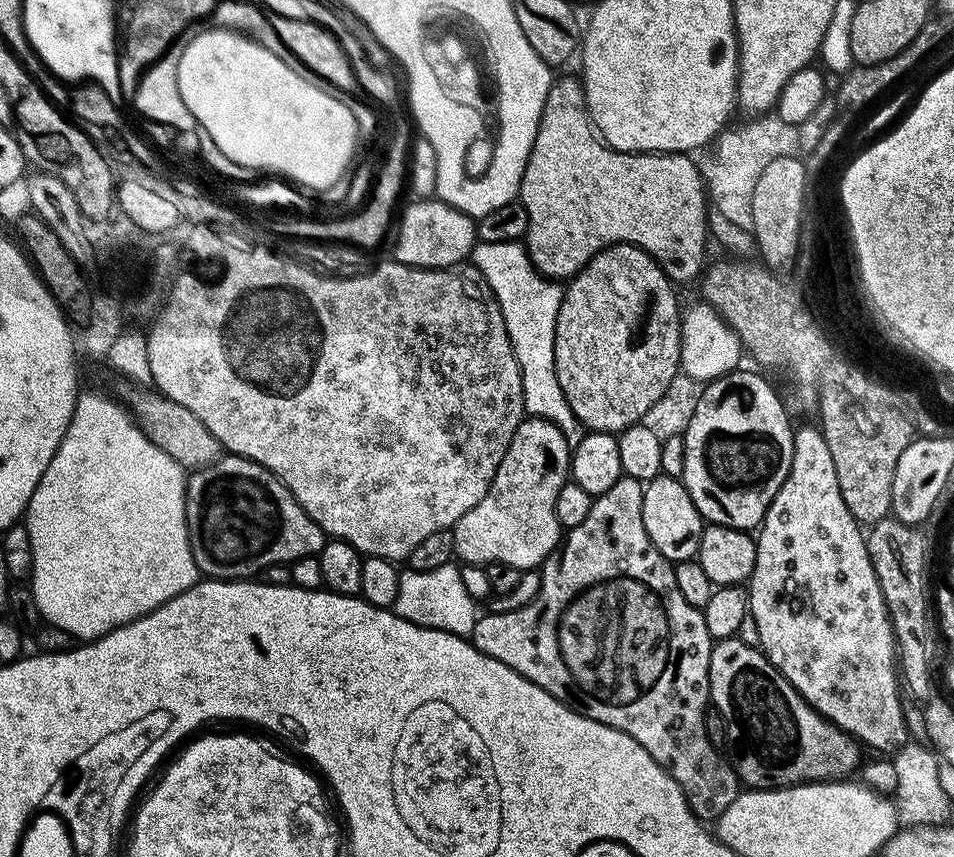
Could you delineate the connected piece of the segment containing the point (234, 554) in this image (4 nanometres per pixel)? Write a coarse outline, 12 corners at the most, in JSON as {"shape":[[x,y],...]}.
{"shape":[[222,454],[184,485],[214,580],[320,555],[326,539],[266,466]]}

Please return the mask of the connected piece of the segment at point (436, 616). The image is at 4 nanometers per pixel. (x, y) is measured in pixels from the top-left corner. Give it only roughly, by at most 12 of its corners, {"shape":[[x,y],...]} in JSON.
{"shape":[[455,563],[400,573],[394,611],[468,638],[478,601]]}

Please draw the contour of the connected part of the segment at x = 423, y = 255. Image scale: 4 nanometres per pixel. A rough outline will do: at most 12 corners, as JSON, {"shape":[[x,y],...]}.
{"shape":[[439,198],[398,216],[394,256],[452,270],[471,257],[476,220]]}

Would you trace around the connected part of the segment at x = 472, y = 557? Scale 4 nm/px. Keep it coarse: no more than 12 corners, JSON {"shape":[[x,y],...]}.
{"shape":[[514,430],[490,490],[451,529],[465,565],[539,569],[562,540],[568,439]]}

